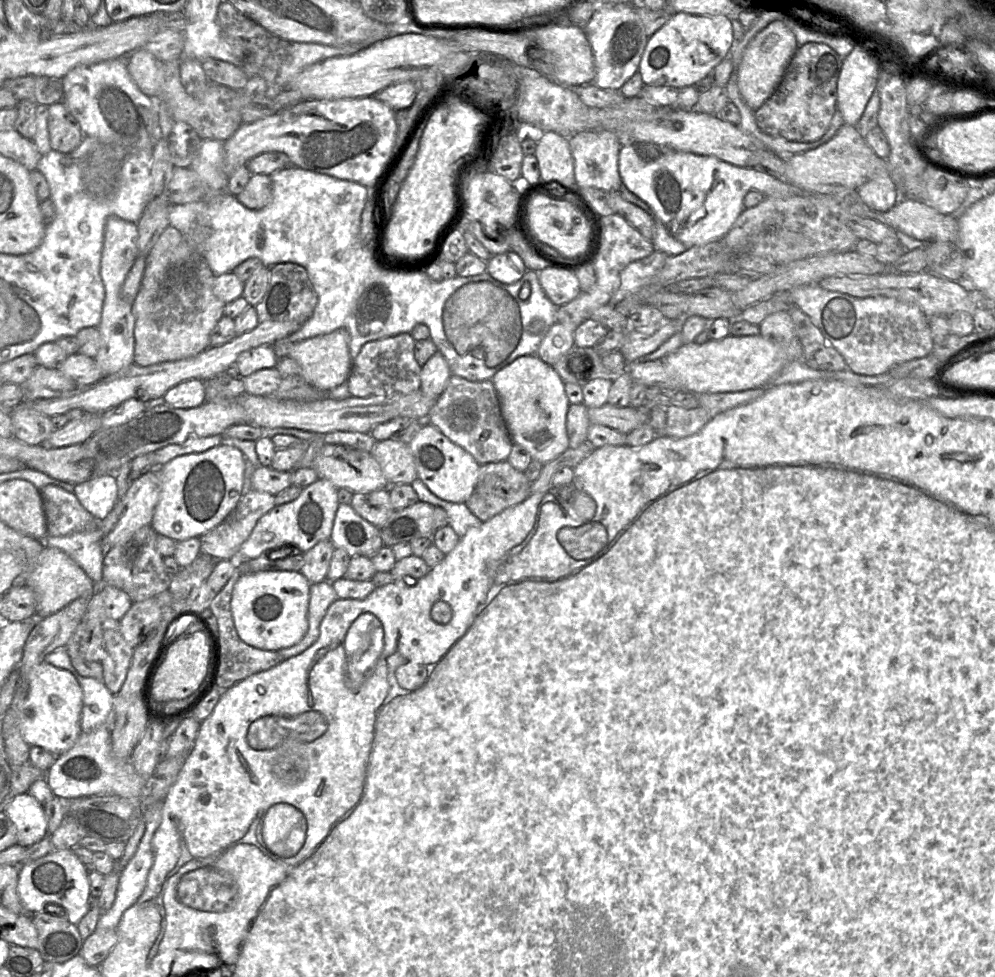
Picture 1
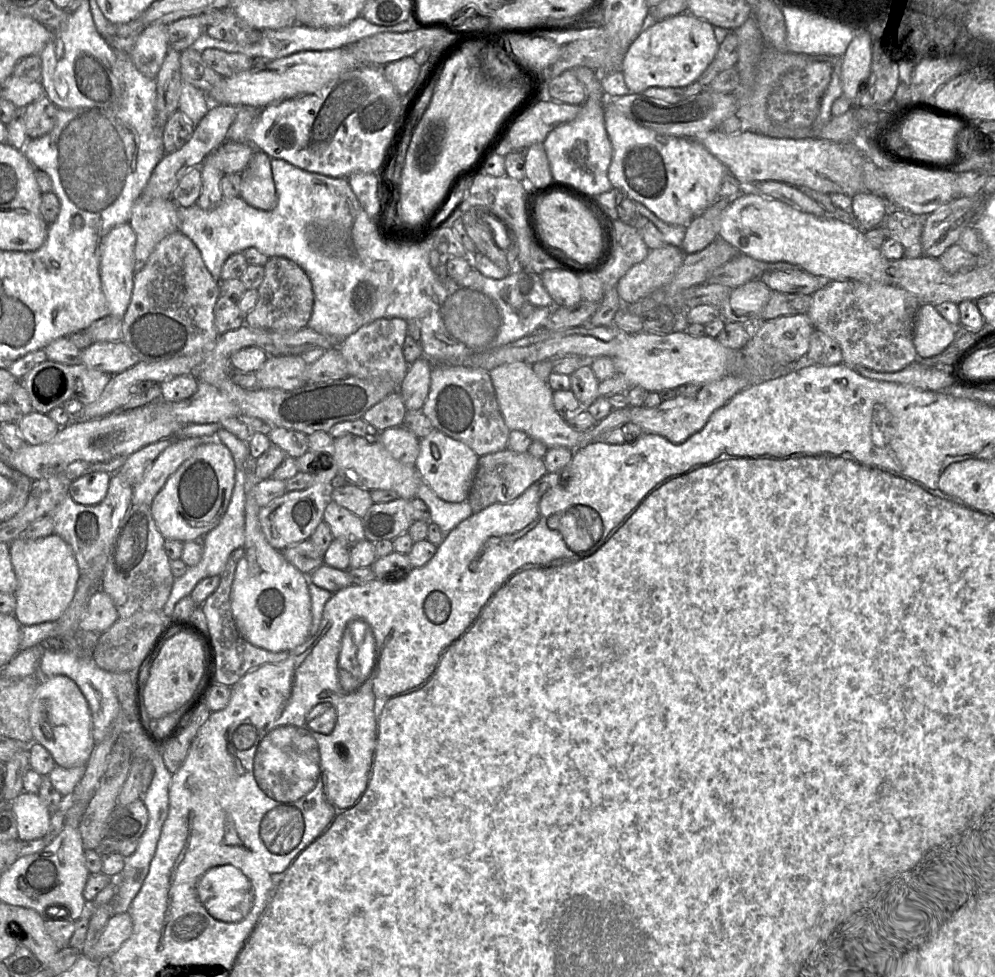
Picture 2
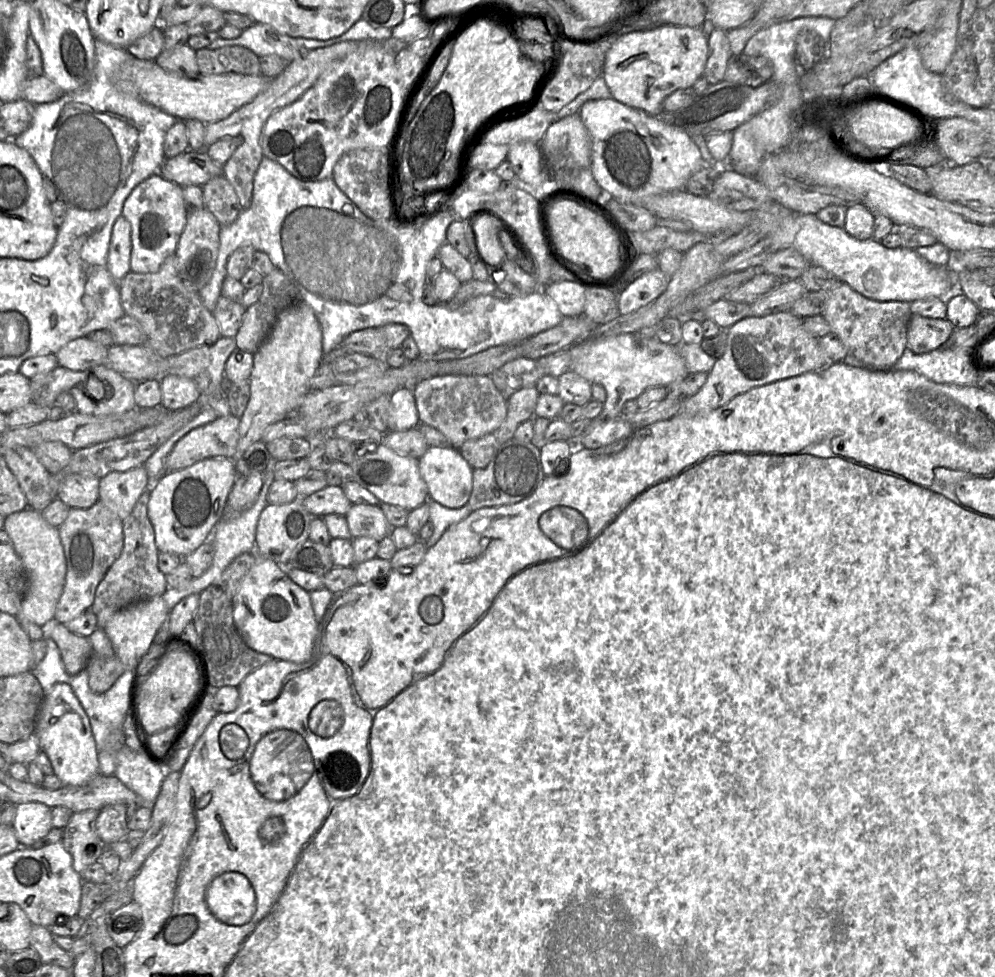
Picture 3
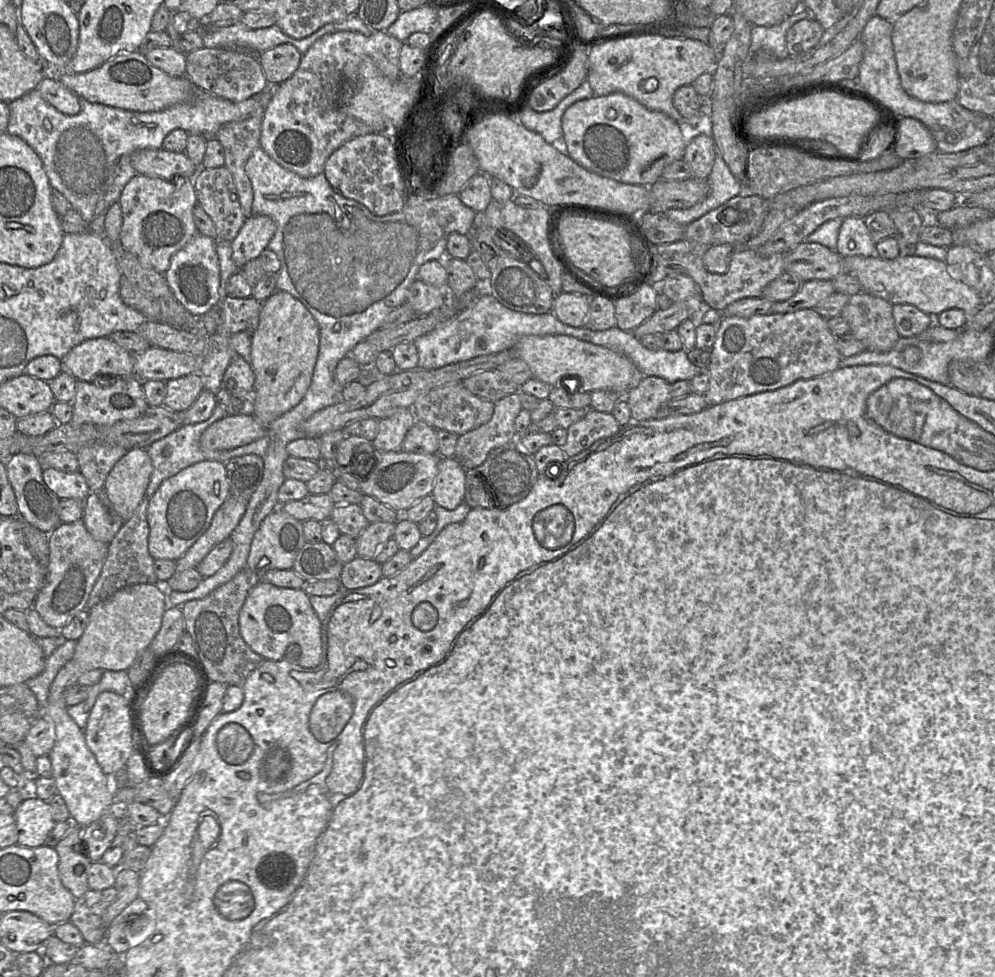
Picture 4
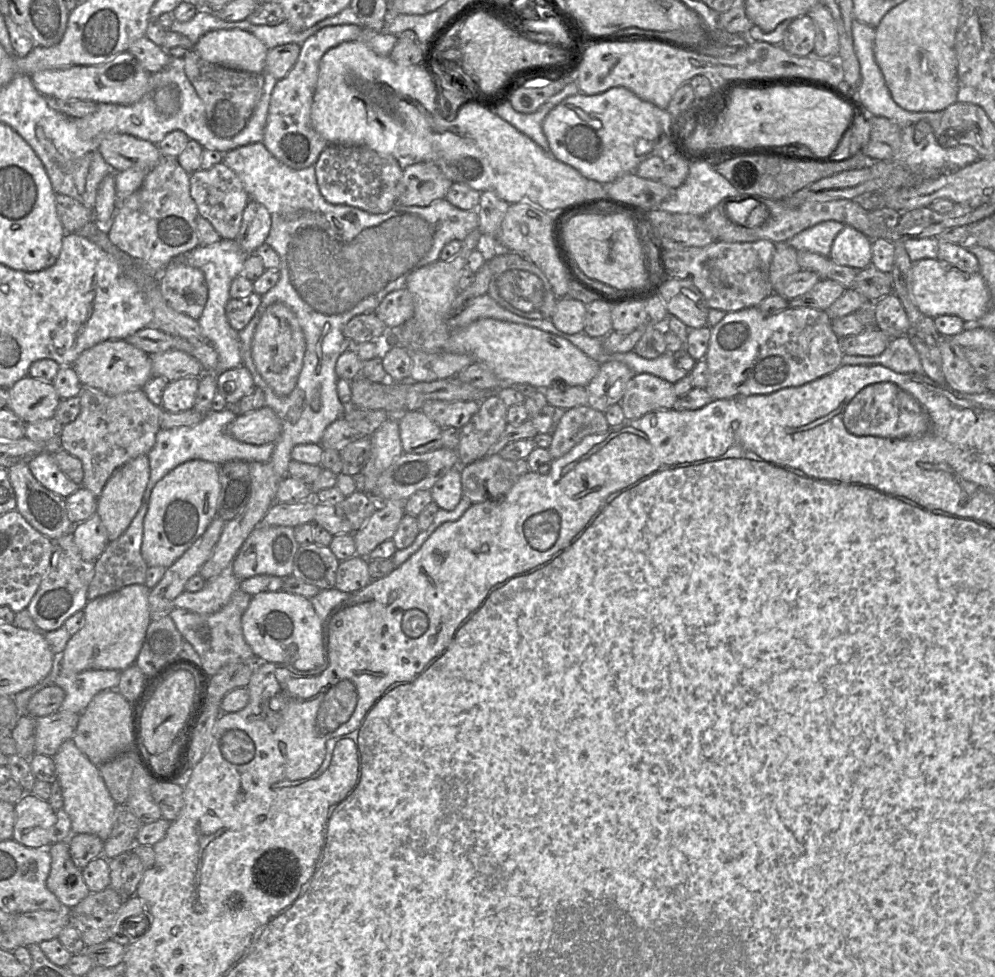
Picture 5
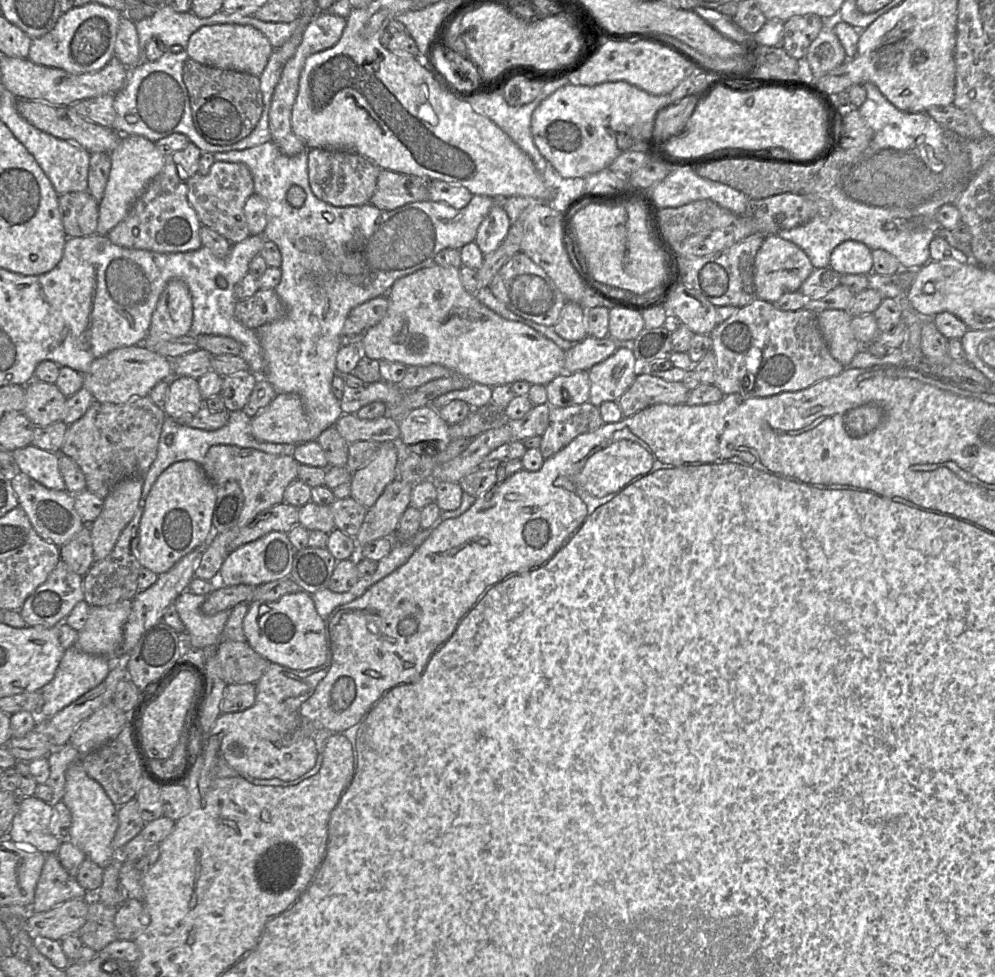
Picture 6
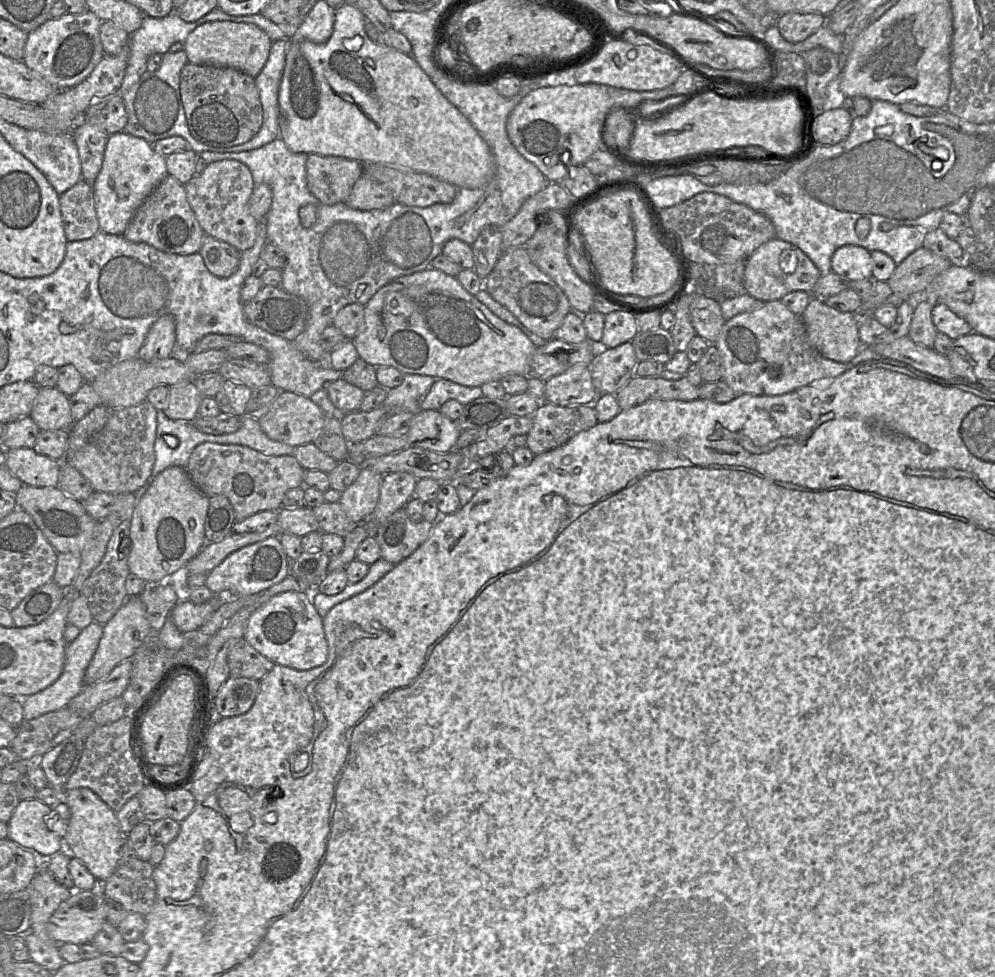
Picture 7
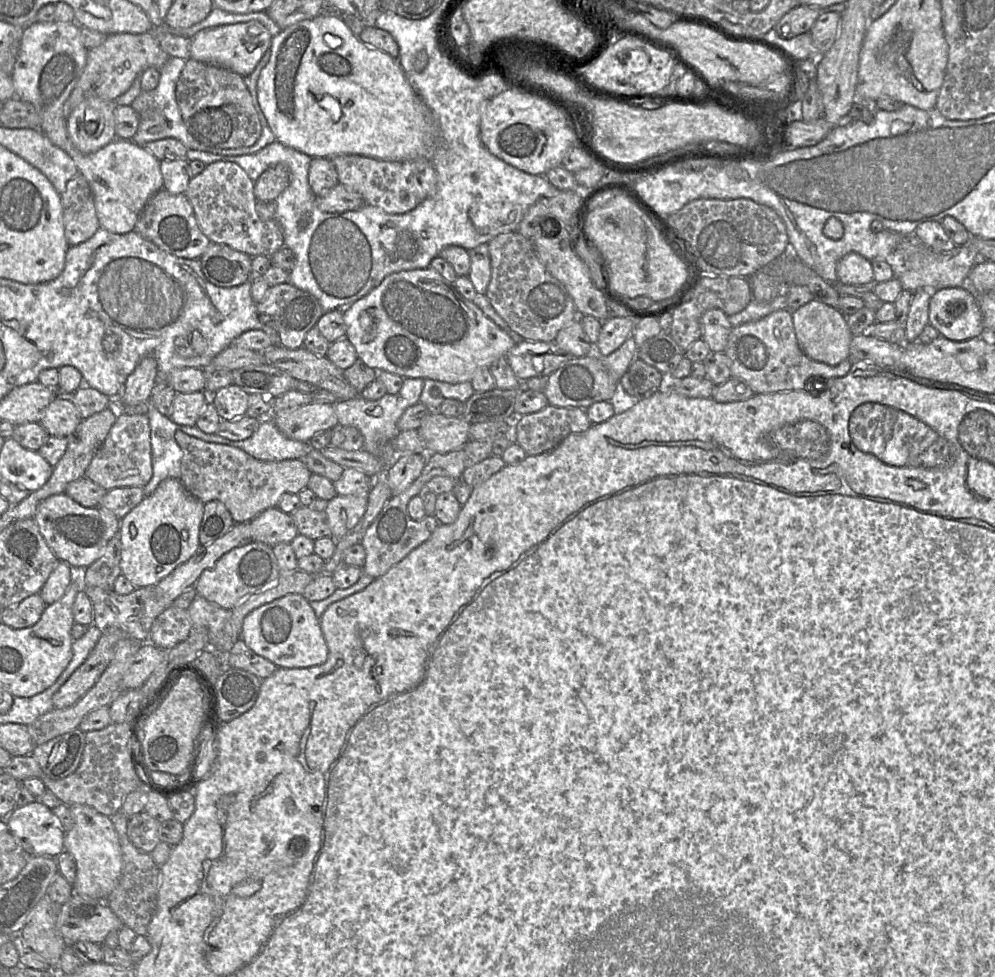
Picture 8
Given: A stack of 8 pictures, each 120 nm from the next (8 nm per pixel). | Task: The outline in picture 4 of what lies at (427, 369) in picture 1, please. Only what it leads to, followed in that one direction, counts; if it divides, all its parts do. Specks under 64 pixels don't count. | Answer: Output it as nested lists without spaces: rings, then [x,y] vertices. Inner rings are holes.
[[[411,408],[399,409],[389,417],[380,419],[378,434],[372,441],[373,447],[383,452],[401,451],[405,435],[416,420]]]

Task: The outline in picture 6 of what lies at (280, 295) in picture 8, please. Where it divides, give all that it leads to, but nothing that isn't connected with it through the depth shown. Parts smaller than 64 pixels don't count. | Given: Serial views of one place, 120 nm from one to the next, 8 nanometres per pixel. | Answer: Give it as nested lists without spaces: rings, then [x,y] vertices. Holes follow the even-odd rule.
[[[259,289],[253,296],[238,300],[235,317],[245,327],[256,330],[286,315],[286,307],[275,289]]]

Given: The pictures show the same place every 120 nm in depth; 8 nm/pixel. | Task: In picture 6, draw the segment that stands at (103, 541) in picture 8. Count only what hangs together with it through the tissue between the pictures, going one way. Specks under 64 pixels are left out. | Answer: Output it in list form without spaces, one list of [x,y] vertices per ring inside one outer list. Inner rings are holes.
[[[15,470],[10,476],[19,507],[24,510],[40,537],[60,547],[85,526],[75,510],[73,494],[66,490],[48,489],[18,470]]]

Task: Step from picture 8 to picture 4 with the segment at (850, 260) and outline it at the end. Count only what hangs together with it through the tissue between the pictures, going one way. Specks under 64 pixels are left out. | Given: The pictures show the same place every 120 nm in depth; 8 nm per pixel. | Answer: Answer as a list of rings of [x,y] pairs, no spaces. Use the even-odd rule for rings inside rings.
[[[850,216],[843,219],[835,252],[842,258],[876,255],[876,243],[874,243],[863,217]]]

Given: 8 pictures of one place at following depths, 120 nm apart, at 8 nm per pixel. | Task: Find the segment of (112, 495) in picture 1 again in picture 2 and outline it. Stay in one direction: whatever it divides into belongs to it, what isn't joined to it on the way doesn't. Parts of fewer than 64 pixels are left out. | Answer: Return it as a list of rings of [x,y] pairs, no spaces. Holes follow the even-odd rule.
[[[94,472],[81,476],[70,484],[68,496],[80,505],[96,505],[104,499],[110,479],[111,475],[105,472]]]

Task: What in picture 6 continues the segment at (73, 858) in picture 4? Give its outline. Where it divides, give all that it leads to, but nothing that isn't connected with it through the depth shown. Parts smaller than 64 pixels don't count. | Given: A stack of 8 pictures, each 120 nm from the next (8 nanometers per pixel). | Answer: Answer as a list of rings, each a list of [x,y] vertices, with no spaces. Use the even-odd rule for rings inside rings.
[[[56,853],[43,854],[45,863],[35,888],[31,912],[45,912],[67,900],[91,897],[76,878],[67,873]]]

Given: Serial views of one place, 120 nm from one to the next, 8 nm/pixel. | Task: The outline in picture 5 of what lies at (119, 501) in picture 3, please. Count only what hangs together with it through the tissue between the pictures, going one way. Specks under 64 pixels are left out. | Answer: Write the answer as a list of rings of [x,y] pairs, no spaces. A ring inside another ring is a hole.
[[[97,513],[75,524],[71,533],[85,561],[96,561],[109,542],[106,529]]]

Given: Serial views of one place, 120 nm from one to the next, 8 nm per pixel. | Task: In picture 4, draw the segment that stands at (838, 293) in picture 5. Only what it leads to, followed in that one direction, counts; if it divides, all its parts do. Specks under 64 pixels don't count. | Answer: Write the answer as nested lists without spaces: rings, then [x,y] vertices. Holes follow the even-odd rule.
[[[803,281],[801,288],[795,295],[785,301],[774,302],[771,313],[789,313],[799,309],[814,308],[835,291],[832,281]]]

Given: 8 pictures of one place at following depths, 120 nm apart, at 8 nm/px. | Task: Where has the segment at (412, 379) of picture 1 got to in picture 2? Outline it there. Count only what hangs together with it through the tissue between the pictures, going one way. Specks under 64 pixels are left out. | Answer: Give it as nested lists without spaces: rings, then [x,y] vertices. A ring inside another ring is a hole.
[[[381,318],[362,326],[356,333],[345,338],[338,350],[347,362],[350,376],[358,378],[390,377],[398,384],[399,391],[400,385],[410,367],[403,355],[403,345],[407,336],[408,324],[406,320],[401,318]]]

